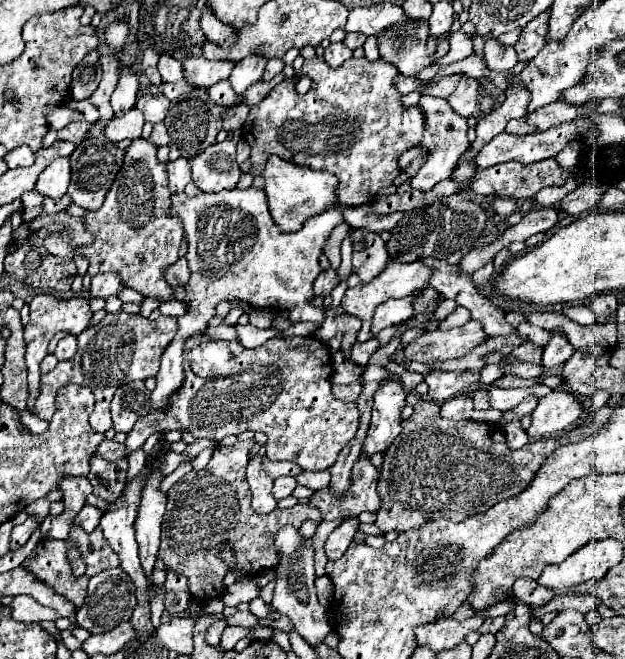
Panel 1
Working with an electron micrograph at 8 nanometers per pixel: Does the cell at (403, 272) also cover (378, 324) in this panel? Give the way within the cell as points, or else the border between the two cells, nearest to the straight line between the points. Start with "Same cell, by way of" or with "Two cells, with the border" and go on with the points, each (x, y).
Two cells, with the border (372, 321), (378, 306), (385, 303), (385, 301), (407, 297), (407, 295), (423, 288)

